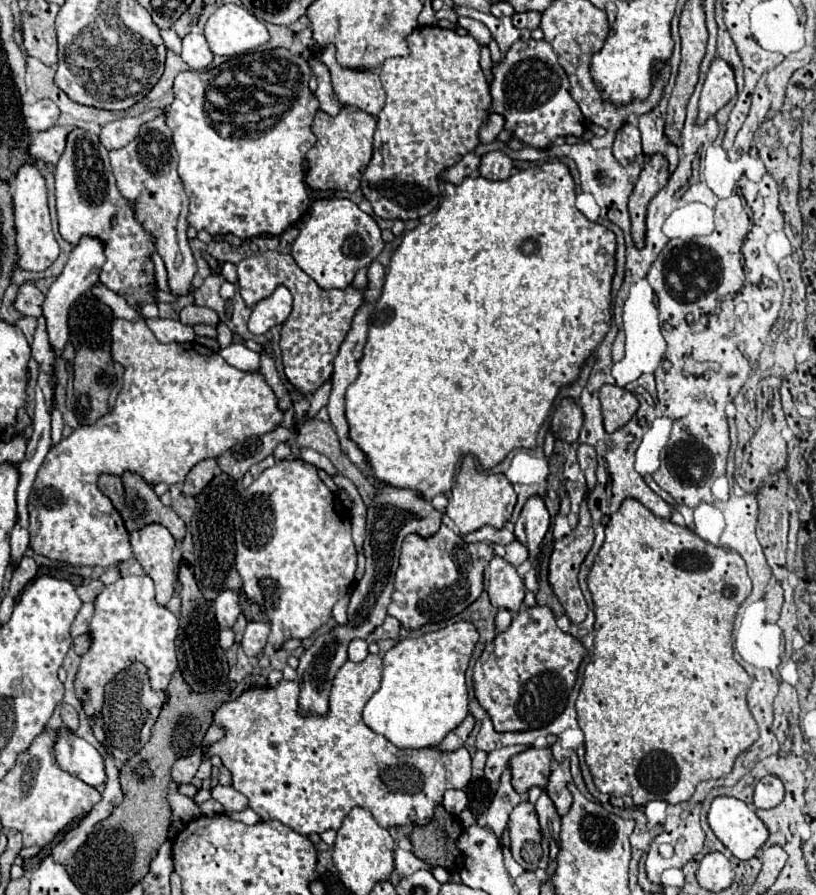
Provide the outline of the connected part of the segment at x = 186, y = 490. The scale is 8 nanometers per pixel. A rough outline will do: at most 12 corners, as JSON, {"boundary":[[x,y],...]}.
{"boundary":[[217,461],[197,463],[185,477],[183,495],[199,495],[213,479]]}

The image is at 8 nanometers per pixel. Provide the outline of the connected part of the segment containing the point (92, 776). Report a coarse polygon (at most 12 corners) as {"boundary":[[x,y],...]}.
{"boundary":[[57,733],[57,763],[101,787],[101,753],[73,733]]}

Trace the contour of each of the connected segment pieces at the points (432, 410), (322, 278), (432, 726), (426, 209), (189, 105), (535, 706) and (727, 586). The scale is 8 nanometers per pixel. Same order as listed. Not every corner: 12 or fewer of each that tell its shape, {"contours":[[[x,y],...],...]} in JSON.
{"contours":[[[565,163],[445,185],[345,393],[431,501],[535,449],[611,323]],[[349,199],[315,201],[291,245],[321,289],[345,289],[383,251]],[[479,633],[403,639],[363,721],[399,749],[437,747],[469,715]],[[417,27],[379,69],[387,101],[361,191],[421,219],[479,145],[479,43]],[[287,49],[175,77],[189,225],[281,235],[319,109]],[[521,609],[475,661],[499,733],[563,713],[581,641]],[[635,499],[587,575],[601,793],[689,801],[759,737],[739,553]]]}

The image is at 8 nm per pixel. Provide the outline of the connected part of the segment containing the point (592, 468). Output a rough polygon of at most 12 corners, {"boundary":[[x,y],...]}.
{"boundary":[[579,445],[577,457],[591,491],[597,483],[597,453],[591,445]]}

